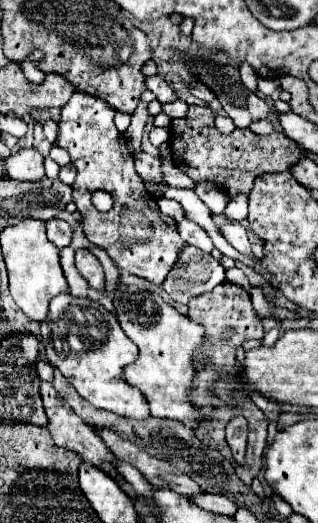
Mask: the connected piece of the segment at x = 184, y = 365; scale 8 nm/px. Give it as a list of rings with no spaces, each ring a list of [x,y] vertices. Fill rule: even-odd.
[[[120,284],[120,292],[114,298],[114,306],[118,310],[118,322],[122,330],[128,338],[134,340],[140,350],[138,360],[124,368],[124,378],[132,386],[142,390],[142,394],[150,402],[152,416],[172,418],[196,430],[204,416],[200,414],[200,408],[190,402],[188,392],[194,390],[192,382],[198,374],[192,352],[202,346],[204,328],[192,322],[188,316],[182,316],[168,302],[164,302],[158,292],[142,290],[138,286]]]

